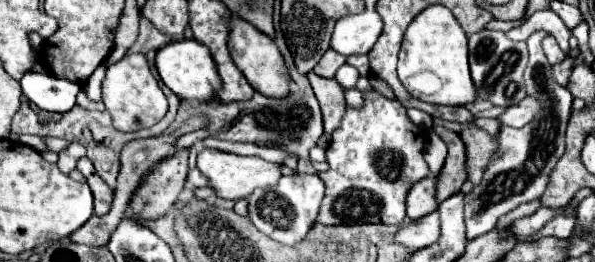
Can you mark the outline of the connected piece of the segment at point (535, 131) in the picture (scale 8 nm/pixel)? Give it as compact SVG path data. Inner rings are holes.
M534 33L528 37L528 51L530 51L530 63L524 71L526 91L530 97L540 101L538 115L524 125L522 129L500 129L498 135L498 155L494 157L494 163L484 173L484 179L480 185L476 185L466 195L466 231L468 239L476 239L496 227L496 221L516 209L522 203L540 199L552 169L556 167L558 159L564 153L564 133L566 125L572 113L572 93L566 91L564 85L560 85L554 79L552 67L542 51L542 39L546 33Z

